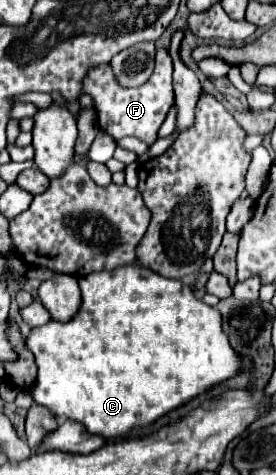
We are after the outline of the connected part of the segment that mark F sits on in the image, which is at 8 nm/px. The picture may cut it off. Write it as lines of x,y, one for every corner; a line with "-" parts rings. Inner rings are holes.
166,48
156,50
156,66
152,76
138,88
124,88
118,84
116,76
110,70
110,64
100,64
92,70
88,70
88,76
84,76
82,92
88,94
94,102
98,126
110,134
114,140
120,140
124,136
136,136
146,144
156,142
158,130
174,104
174,88
172,88
172,58

